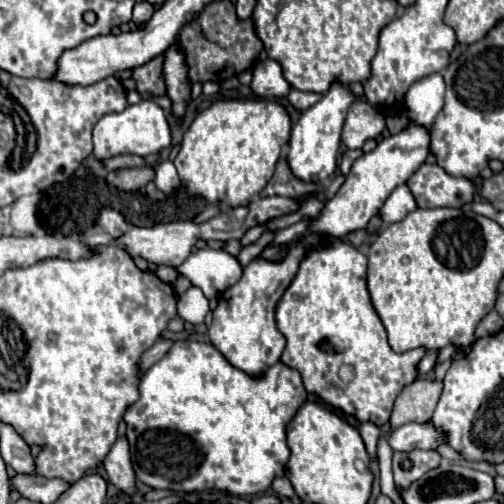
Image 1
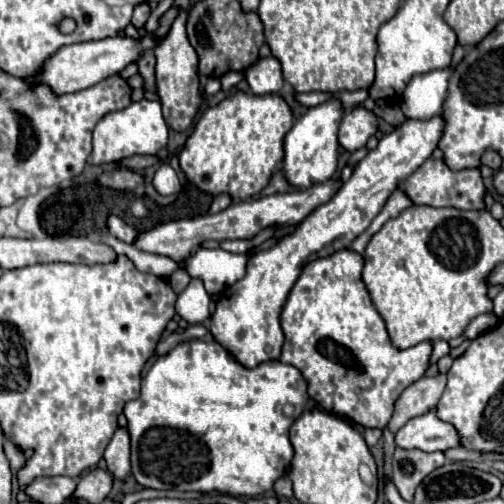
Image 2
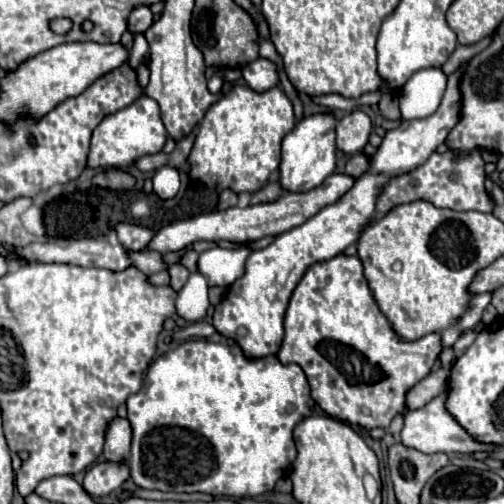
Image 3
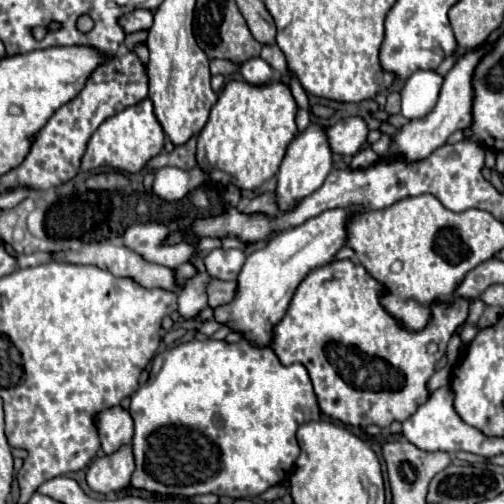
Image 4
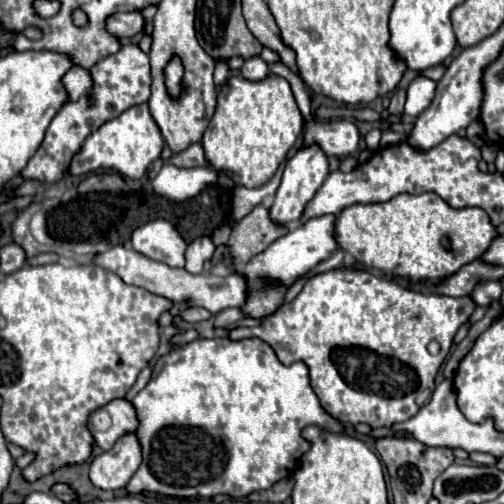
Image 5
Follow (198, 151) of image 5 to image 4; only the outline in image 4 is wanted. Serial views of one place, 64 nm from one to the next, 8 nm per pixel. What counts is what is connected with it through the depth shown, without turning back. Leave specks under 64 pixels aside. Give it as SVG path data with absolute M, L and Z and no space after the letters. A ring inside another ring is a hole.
M196 138L188 140L184 146L176 146L174 152L166 154L166 152L160 152L156 158L152 158L148 162L150 168L162 168L162 166L176 166L176 168L182 168L182 170L190 170L194 168L198 162L196 162Z

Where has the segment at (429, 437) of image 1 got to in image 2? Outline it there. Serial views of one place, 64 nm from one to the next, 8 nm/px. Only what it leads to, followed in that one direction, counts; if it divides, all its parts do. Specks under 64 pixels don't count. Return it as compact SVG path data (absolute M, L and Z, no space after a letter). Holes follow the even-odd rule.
M436 408L422 416L410 418L404 428L396 434L396 444L400 448L418 448L422 452L446 452L450 448L462 446L456 428L436 416Z

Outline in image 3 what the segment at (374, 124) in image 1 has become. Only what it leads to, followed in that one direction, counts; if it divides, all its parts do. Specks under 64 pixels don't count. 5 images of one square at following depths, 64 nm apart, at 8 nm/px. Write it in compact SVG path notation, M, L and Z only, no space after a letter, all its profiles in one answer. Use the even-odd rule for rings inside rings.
M354 110L348 116L344 116L336 126L336 148L346 154L358 154L368 144L370 132L370 118L364 112Z

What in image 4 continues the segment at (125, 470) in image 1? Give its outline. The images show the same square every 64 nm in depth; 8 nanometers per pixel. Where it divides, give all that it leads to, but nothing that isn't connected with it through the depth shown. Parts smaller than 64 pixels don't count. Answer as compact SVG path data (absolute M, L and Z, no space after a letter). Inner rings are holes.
M112 406L106 414L100 414L96 420L96 430L102 442L104 454L116 452L120 444L128 444L134 436L134 420L130 412L122 406Z

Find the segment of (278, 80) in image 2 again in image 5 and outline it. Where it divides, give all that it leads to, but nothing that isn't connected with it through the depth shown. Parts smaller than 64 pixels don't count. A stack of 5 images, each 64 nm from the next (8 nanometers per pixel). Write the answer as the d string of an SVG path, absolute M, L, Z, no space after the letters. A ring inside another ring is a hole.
M252 56L244 62L240 72L246 80L262 80L268 76L268 64L260 56Z

